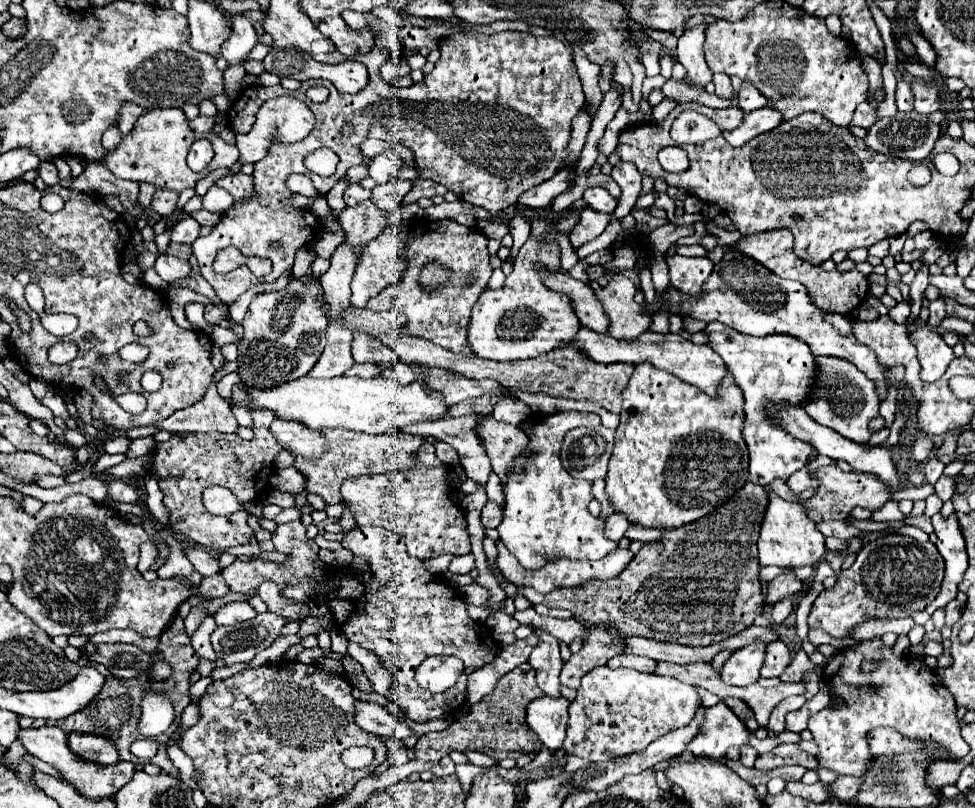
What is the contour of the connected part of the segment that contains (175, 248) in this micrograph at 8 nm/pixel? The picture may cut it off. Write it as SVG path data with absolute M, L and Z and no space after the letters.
M171 242L165 252L173 254L173 256L179 256L179 258L189 258L191 256L191 246L189 244L175 244L175 242Z

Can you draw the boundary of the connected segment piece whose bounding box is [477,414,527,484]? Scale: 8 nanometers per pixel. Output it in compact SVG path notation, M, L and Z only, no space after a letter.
M491 414L483 416L483 426L477 428L477 436L491 458L493 472L499 474L503 484L503 474L515 470L523 462L523 448L527 448L525 432L519 426L497 422Z

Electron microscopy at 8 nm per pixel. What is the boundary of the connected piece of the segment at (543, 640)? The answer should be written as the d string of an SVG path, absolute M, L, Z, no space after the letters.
M535 630L539 644L529 656L529 664L537 672L537 684L547 696L559 696L559 672L563 660L559 656L559 642L545 630Z

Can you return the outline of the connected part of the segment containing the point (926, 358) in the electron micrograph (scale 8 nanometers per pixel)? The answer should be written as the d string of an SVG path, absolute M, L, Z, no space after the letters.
M919 326L909 334L913 346L917 348L917 358L923 366L921 378L923 382L935 382L939 380L947 366L951 364L953 350L943 342L941 334L937 330L931 330L927 326Z

